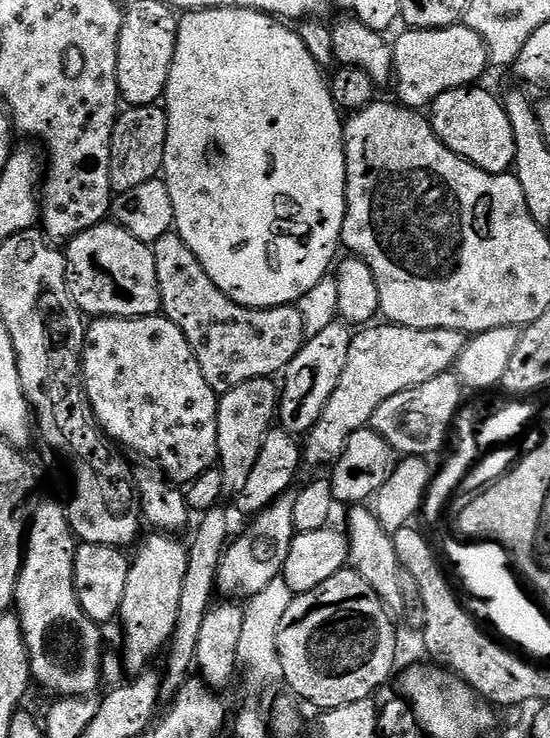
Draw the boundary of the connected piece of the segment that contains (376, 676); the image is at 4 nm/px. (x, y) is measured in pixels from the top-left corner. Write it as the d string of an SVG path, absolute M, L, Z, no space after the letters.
M351 570L334 574L334 578L326 578L326 582L322 582L322 586L314 586L314 590L293 595L290 608L283 615L277 632L278 658L281 659L282 669L285 675L283 683L292 687L297 692L295 695L301 701L303 701L302 699L309 700L314 707L320 708L319 710L337 708L338 706L350 706L350 702L372 700L375 697L375 692L391 678L392 667L396 664L396 628L392 625L391 619L393 620L393 617L390 615L388 607L380 601L375 590L359 574Z

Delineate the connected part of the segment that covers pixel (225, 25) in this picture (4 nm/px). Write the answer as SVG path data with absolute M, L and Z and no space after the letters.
M197 8L195 10L185 11L179 17L179 21L180 25L176 31L174 62L170 66L170 78L166 82L166 90L162 97L162 107L165 114L168 115L166 154L164 155L162 179L166 190L170 190L170 202L174 202L174 218L176 219L174 230L182 238L182 242L186 242L186 246L190 246L194 258L198 258L198 262L202 262L202 270L206 270L210 282L214 282L214 286L218 286L218 290L222 290L222 294L226 294L226 298L230 298L247 308L273 308L274 306L282 306L283 304L296 304L302 298L302 294L306 294L306 290L314 290L314 286L318 286L318 282L322 282L329 275L330 269L337 259L336 251L341 251L342 248L340 235L342 234L342 222L346 218L344 120L342 119L340 109L337 108L334 98L328 89L329 81L326 79L325 73L318 66L318 62L314 62L314 58L310 58L310 50L306 50L306 45L303 44L299 31L295 27L281 22L277 17L269 16L267 12L255 12L254 10L246 10L245 8Z

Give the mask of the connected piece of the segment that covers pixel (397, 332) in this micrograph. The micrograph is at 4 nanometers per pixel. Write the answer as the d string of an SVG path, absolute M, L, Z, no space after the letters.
M387 322L357 331L350 342L350 354L346 354L346 366L342 370L342 378L338 378L338 386L334 386L334 394L330 394L330 400L326 402L316 424L303 437L303 463L325 466L335 464L342 450L346 450L350 434L354 434L359 428L369 427L373 414L378 410L378 406L382 406L382 402L386 402L386 398L394 398L394 394L402 394L402 390L422 386L422 382L430 382L430 378L438 378L438 374L453 371L465 343L465 333L458 330L418 330Z

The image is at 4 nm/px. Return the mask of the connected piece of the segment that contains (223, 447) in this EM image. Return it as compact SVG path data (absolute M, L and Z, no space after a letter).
M275 379L251 380L234 386L218 400L218 467L225 493L235 498L250 479L250 470L258 458L260 443L273 427L278 416L278 384Z

